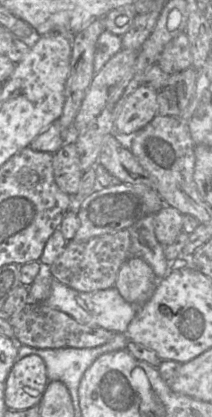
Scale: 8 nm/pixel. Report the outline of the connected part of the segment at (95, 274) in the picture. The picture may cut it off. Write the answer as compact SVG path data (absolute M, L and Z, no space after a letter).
M127 229L93 237L83 242L70 240L53 264L43 267L45 272L49 272L54 279L77 291L104 290L115 287L119 270L130 257L130 246L130 233Z

